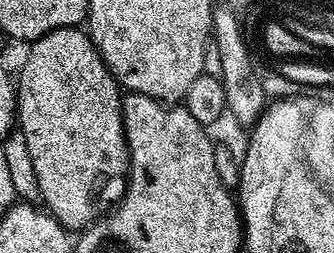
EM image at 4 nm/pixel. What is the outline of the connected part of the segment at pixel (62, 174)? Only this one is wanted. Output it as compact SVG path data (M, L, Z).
M83 28L52 29L38 40L31 42L27 49L28 58L25 59L24 66L20 69L20 77L18 73L16 81L16 115L19 132L24 134L26 147L30 147L30 159L34 162L34 175L38 175L39 200L42 202L43 208L47 209L56 218L56 222L63 225L65 229L83 231L115 206L116 202L124 196L124 189L128 185L128 140L124 138L124 124L120 114L122 89L106 67L106 63L100 58L100 52L96 49L91 37Z

